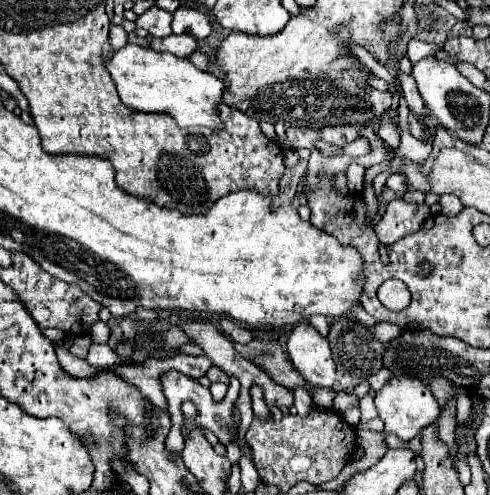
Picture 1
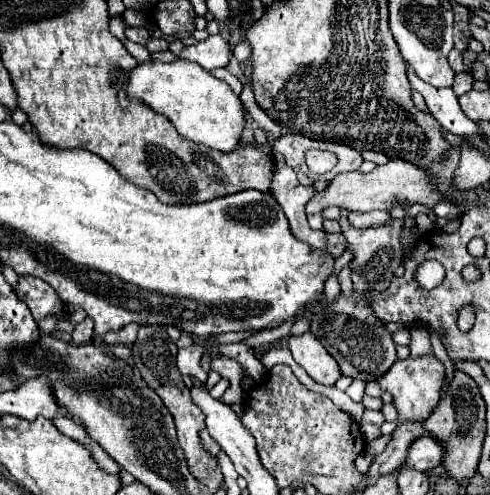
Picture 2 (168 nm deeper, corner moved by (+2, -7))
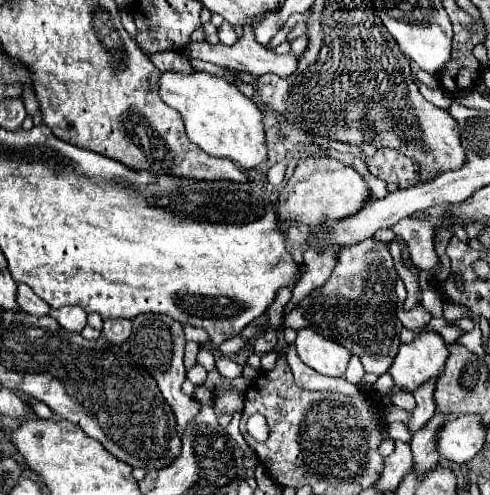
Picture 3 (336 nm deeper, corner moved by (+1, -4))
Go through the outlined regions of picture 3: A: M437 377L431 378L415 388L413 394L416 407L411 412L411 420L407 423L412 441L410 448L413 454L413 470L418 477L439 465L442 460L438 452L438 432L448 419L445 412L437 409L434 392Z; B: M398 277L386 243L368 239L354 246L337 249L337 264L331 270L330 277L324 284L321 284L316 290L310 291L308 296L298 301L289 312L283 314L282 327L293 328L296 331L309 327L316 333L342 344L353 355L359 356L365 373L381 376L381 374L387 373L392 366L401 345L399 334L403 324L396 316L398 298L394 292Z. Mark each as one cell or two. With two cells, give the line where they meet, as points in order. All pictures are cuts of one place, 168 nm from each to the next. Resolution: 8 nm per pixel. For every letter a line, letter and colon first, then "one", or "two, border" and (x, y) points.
A: two, border (436, 408), (426, 423), (413, 434)
B: one

